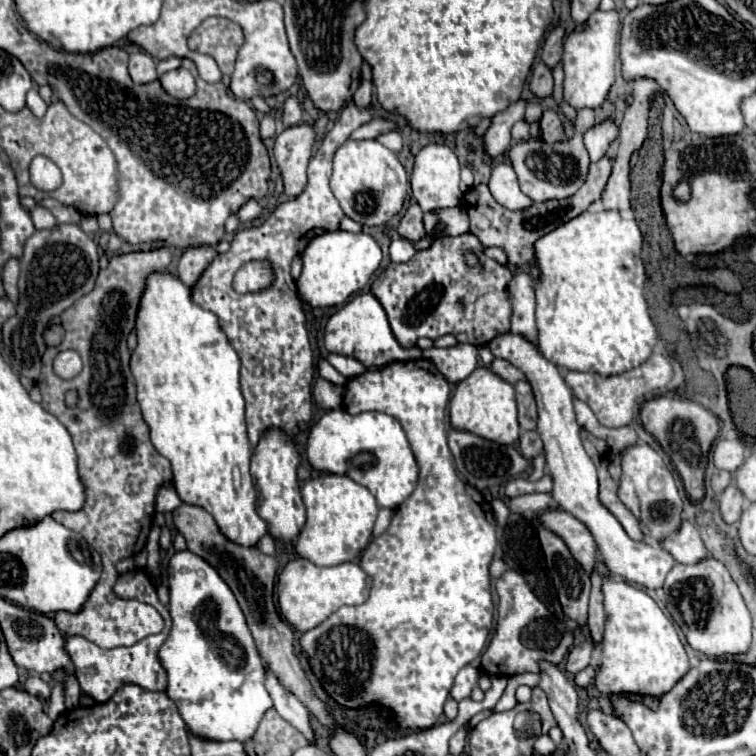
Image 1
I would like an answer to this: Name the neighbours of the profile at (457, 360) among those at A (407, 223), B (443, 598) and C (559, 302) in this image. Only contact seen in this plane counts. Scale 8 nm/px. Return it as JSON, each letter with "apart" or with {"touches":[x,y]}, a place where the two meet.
{"A":"apart","B":{"touches":[437,370]},"C":"apart"}

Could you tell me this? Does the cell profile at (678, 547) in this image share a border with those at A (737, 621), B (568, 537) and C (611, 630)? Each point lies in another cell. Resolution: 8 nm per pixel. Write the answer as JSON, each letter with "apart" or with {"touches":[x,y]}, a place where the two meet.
{"A":{"touches":[690,563]},"B":"apart","C":"apart"}

